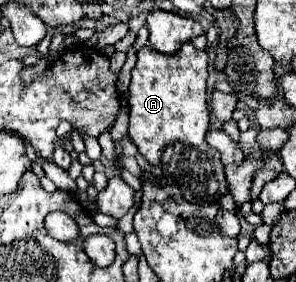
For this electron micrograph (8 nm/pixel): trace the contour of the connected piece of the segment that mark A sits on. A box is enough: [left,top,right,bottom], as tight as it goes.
[130,41,228,203]

